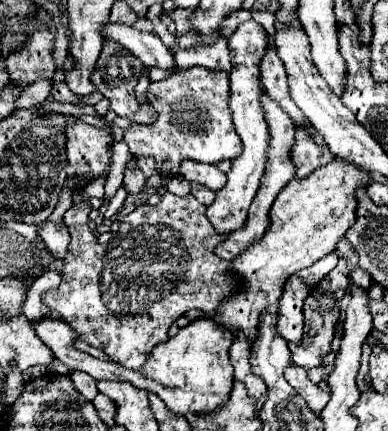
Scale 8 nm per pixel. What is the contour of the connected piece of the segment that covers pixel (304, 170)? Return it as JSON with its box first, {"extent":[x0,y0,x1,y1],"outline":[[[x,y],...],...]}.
{"extent":[290,122,336,180],"outline":[[[294,122],[294,128],[296,128],[296,140],[290,150],[290,158],[296,166],[294,178],[300,180],[300,178],[308,178],[314,170],[332,162],[336,156],[328,150],[326,144],[318,144],[304,124]]]}

